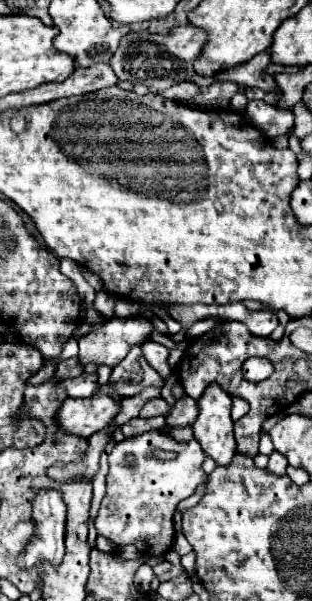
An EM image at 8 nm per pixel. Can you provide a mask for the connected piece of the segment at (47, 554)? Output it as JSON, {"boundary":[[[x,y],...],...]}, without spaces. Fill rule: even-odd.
{"boundary":[[[40,489],[34,497],[32,505],[32,521],[34,521],[34,535],[28,541],[28,545],[22,549],[22,553],[16,559],[16,565],[20,569],[30,569],[38,561],[48,561],[50,565],[58,567],[64,559],[66,547],[64,547],[64,535],[66,535],[66,503],[62,499],[62,493],[58,489]]]}

